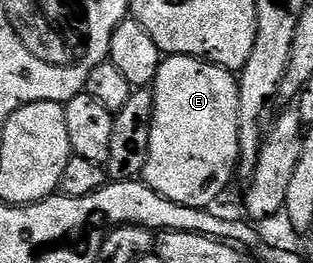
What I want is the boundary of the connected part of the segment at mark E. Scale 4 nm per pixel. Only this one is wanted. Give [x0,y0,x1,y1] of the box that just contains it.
[144,55,240,209]

